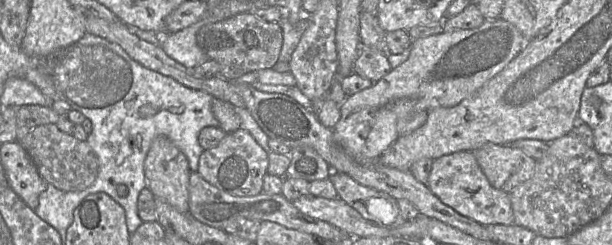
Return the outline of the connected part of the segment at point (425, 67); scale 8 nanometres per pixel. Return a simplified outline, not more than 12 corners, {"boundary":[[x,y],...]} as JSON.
{"boundary":[[498,17],[411,42],[340,105],[333,138],[371,163],[416,113],[454,107],[524,48]]}

